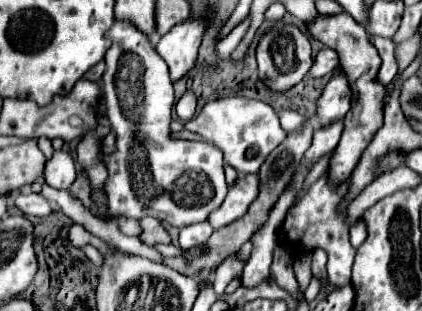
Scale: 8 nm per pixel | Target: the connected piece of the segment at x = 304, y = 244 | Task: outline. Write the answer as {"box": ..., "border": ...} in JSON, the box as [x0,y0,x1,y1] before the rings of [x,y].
{"box":[278,172,358,288],"border":[[[324,172],[306,190],[306,194],[288,210],[282,226],[278,228],[278,246],[282,246],[290,256],[298,258],[308,252],[314,252],[316,248],[322,248],[328,254],[328,272],[330,272],[328,278],[336,288],[350,284],[350,268],[352,268],[352,262],[356,256],[356,250],[352,248],[348,234],[350,234],[350,228],[358,220],[348,222],[348,204],[342,208],[348,188],[350,188],[350,178],[338,186],[332,186],[328,172]]]}

